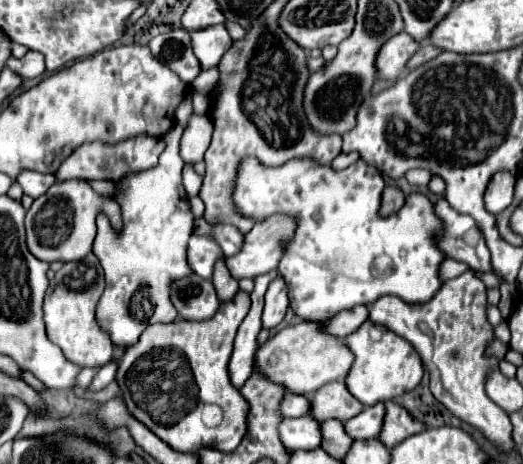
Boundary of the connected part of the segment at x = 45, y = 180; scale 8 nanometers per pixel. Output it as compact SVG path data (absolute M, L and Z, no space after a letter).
M22 170L16 176L16 182L22 186L24 194L38 198L40 194L44 194L52 184L56 184L56 176L54 174L42 174L42 172L34 172L34 170Z

